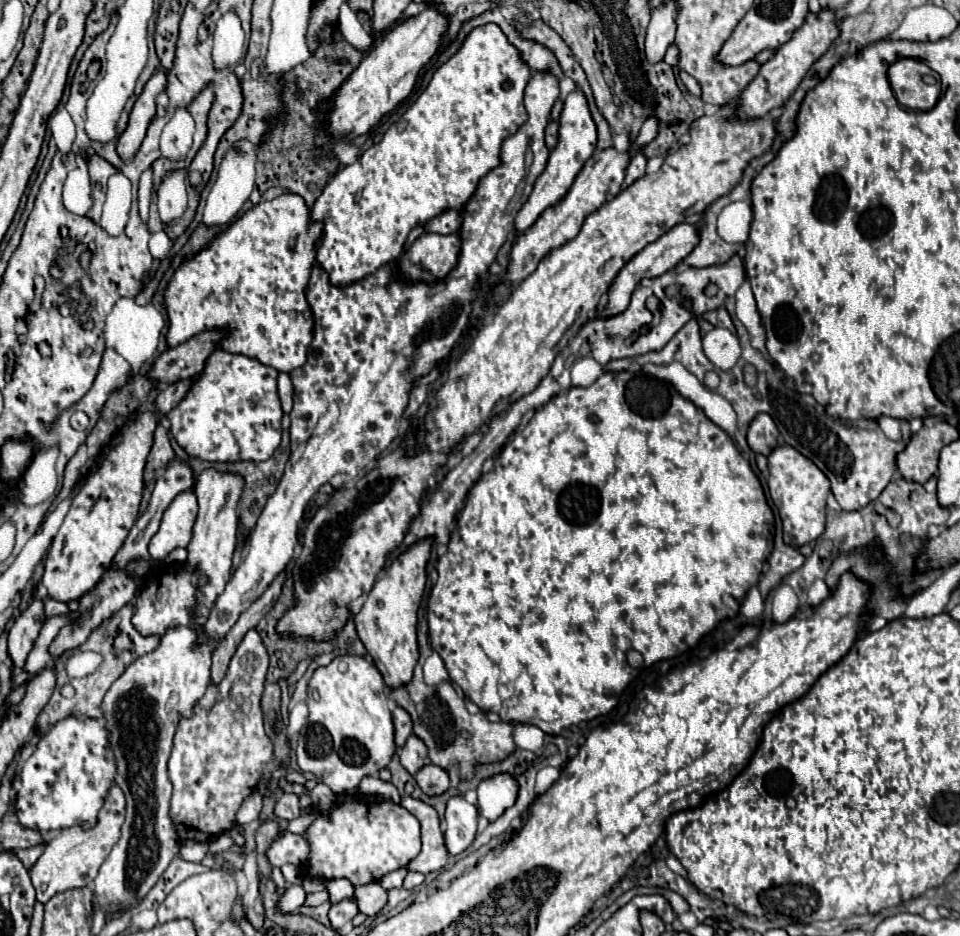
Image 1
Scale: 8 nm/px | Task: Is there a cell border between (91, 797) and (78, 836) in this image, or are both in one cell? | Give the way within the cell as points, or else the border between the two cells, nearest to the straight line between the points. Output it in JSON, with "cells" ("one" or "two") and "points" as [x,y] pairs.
{"cells":"two","points":[[54,834],[74,825],[81,825],[85,828],[95,825],[99,810],[106,800],[108,789],[115,784]]}

